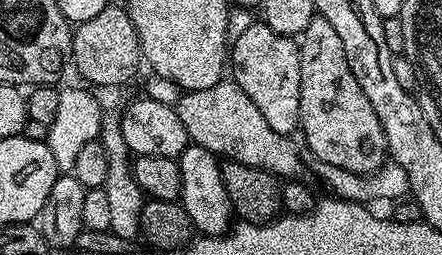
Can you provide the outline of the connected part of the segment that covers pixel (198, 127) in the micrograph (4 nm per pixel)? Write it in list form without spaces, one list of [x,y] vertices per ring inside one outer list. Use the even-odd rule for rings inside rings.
[[[223,81],[212,85],[212,89],[187,91],[183,99],[176,103],[180,121],[188,133],[191,144],[198,144],[208,149],[223,160],[238,161],[243,156],[244,128],[249,125],[249,117],[256,115],[252,101],[243,93],[240,85],[233,81]]]

